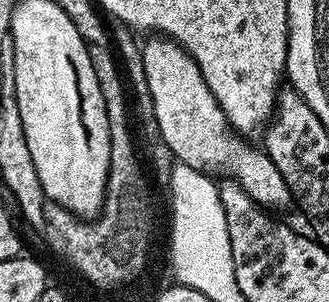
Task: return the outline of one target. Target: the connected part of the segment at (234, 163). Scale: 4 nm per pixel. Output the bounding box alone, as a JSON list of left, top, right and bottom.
[142,37,293,213]

